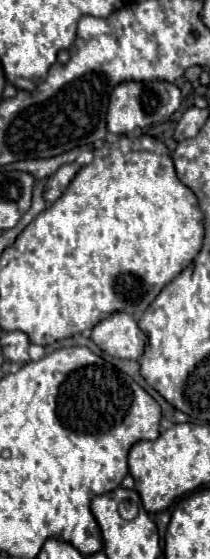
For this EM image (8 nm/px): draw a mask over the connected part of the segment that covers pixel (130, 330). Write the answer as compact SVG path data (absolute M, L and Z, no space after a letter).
M115 312L93 328L91 340L109 356L139 360L145 348L145 334L139 330L133 316Z

